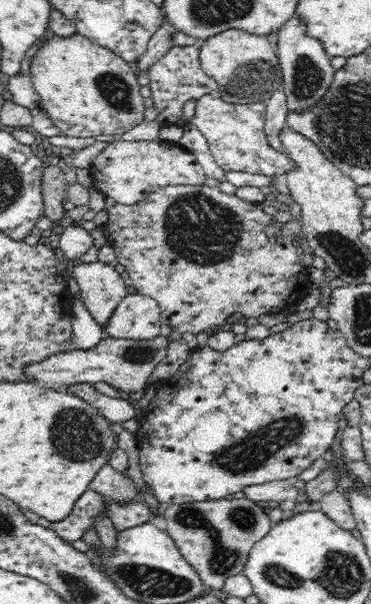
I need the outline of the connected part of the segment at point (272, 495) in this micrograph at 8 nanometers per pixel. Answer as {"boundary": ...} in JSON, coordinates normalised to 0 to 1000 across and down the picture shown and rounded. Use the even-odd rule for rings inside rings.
{"boundary":[[[768,793],[652,808],[642,821],[685,833],[747,829],[771,851],[811,829],[814,816],[792,806],[792,795]]]}

